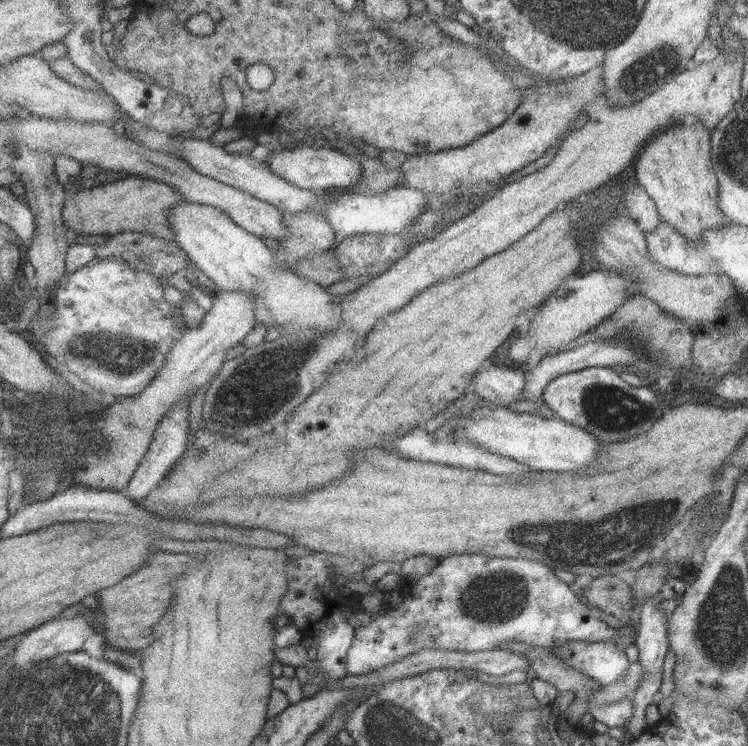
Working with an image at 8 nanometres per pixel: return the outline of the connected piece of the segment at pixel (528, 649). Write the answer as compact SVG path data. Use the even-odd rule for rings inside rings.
M514 641L513 645L503 646L502 649L527 656L527 660L531 662L531 675L551 683L555 687L557 695L571 690L574 696L577 696L575 702L570 704L565 712L565 716L569 716L569 718L556 718L557 724L565 722L567 726L571 726L573 722L577 723L577 718L581 718L586 711L587 697L601 687L589 676L581 674L579 670L573 670L560 658L551 655L546 647L529 646L521 641Z

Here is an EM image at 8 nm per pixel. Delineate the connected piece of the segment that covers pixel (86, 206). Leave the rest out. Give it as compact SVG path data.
M129 174L121 180L109 183L93 181L82 188L71 187L63 200L59 213L61 213L63 226L75 231L75 234L109 236L131 230L172 242L174 241L173 231L169 227L167 216L175 204L184 201L177 189L157 179Z

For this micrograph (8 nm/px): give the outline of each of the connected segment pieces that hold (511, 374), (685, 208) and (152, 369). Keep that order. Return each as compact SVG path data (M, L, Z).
M493 358L473 378L474 394L482 404L507 406L509 402L523 400L525 368L505 366Z
M688 117L683 122L651 136L639 150L634 163L636 182L655 204L660 220L667 222L669 228L679 232L685 242L693 247L701 244L703 230L717 230L731 223L725 220L723 212L717 207L717 179L710 158L710 136L703 130L704 127L695 118Z
M93 258L90 262L87 262L80 270L72 272L71 274L64 274L55 284L55 309L53 309L53 315L49 321L41 319L41 321L36 320L36 317L31 324L30 328L36 331L38 334L39 342L44 347L44 350L50 357L50 361L53 364L63 364L69 372L78 376L78 378L94 388L99 392L111 392L113 394L120 394L121 397L135 396L139 394L157 374L157 370L163 366L165 358L167 358L167 352L170 351L171 346L178 342L181 338L181 334L187 329L183 323L179 327L179 323L173 319L173 312L177 310L177 306L168 304L165 299L163 299L161 282L157 280L155 275L143 271L134 270L125 260L121 258L107 258L106 260L100 260L99 258Z

